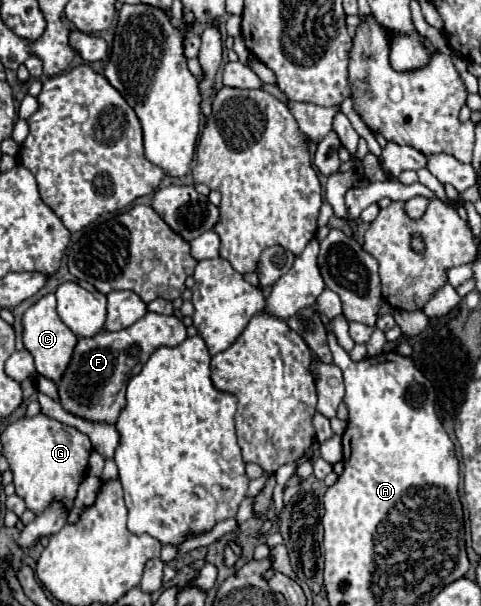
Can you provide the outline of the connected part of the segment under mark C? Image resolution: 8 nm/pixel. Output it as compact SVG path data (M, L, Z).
M54 294L42 296L34 306L30 306L24 312L24 316L22 316L22 342L24 342L24 348L34 358L36 372L58 382L62 378L70 358L72 358L72 350L74 350L78 338L74 336L74 332L70 332L70 328L66 328L66 324L62 324L62 320L58 320Z

